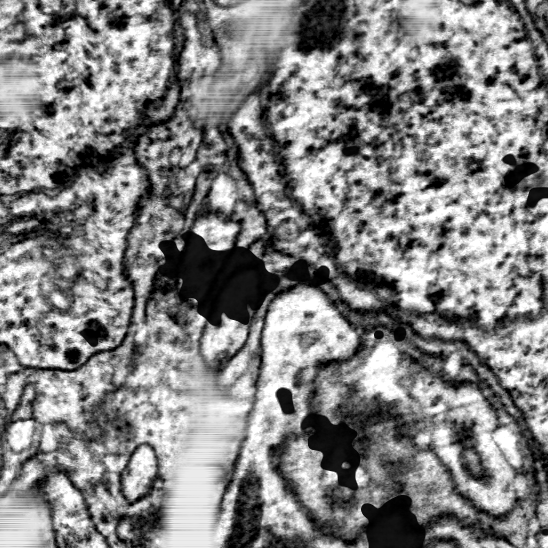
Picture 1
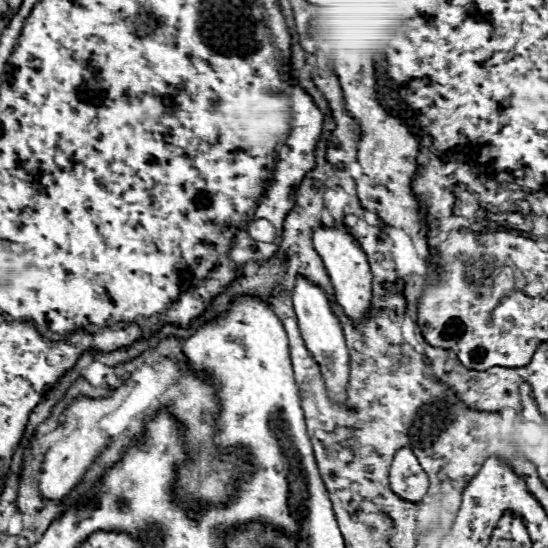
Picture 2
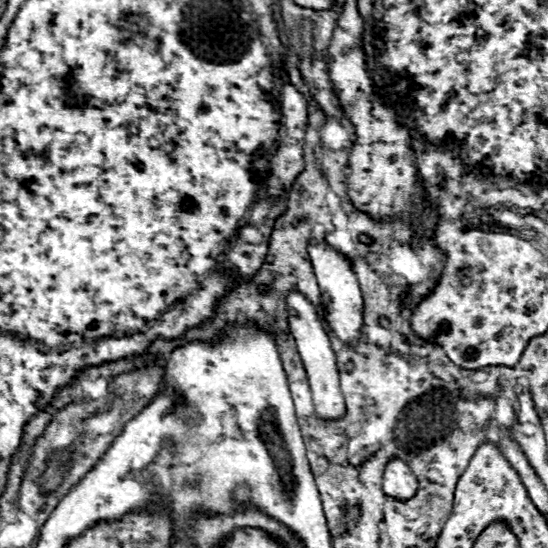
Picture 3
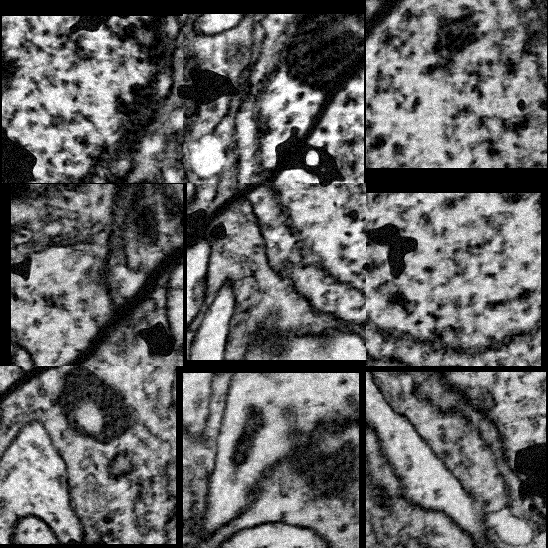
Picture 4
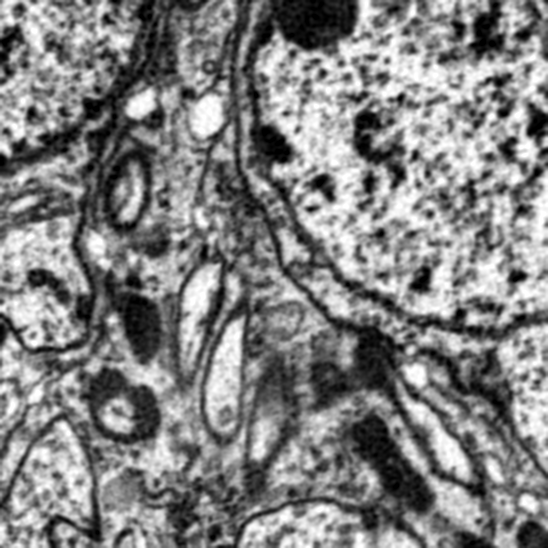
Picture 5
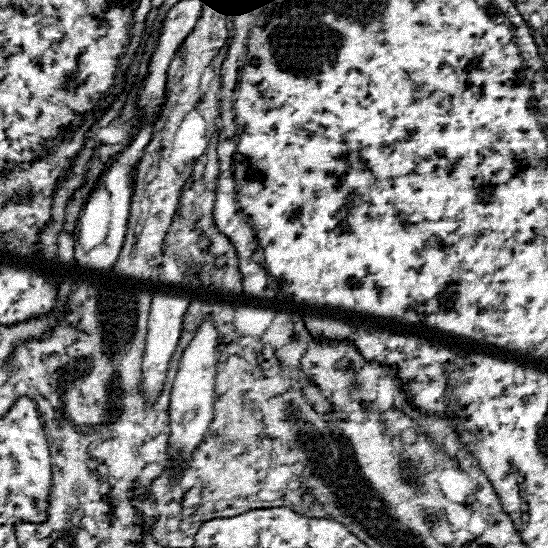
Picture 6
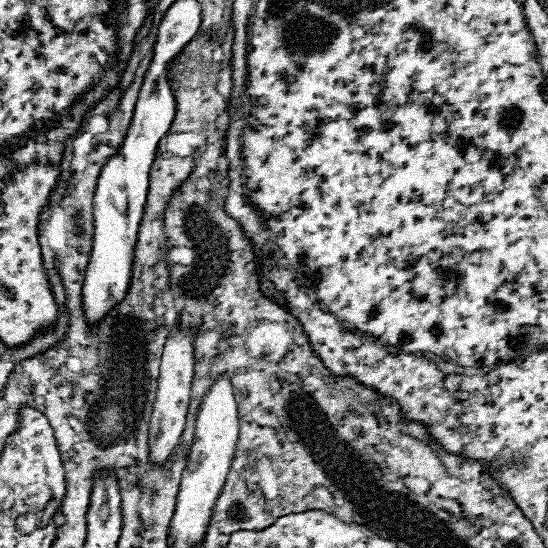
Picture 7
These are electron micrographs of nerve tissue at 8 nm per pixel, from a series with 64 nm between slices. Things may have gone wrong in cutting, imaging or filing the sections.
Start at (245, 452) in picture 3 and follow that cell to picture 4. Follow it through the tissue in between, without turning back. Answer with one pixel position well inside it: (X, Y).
(272, 407)

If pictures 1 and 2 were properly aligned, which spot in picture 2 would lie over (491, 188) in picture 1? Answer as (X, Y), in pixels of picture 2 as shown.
(56, 188)

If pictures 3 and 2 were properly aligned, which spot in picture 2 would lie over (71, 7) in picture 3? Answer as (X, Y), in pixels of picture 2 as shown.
(87, 1)

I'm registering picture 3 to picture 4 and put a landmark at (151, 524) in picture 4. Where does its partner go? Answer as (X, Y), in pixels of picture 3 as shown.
(372, 539)

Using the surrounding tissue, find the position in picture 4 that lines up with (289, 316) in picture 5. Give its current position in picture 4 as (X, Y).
(270, 315)

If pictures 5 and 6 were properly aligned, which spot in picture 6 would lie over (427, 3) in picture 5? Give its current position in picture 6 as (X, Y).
(416, 41)

